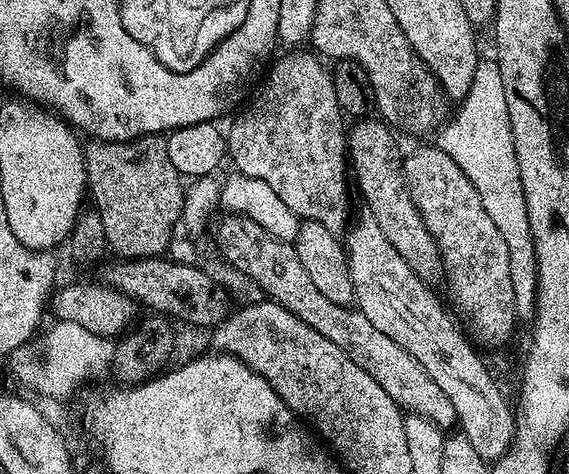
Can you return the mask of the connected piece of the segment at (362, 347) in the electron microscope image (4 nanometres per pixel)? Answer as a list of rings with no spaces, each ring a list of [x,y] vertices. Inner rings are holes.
[[[225,214],[222,217],[217,224],[217,248],[221,251],[222,258],[231,267],[238,268],[247,279],[254,280],[265,291],[264,295],[273,303],[283,306],[291,314],[295,314],[300,320],[307,322],[307,326],[311,326],[311,330],[319,330],[319,334],[323,334],[323,338],[327,338],[327,342],[335,342],[335,346],[339,346],[339,350],[343,350],[343,354],[347,354],[347,358],[351,358],[351,362],[355,362],[355,366],[359,366],[359,370],[367,370],[367,374],[371,374],[371,378],[375,378],[375,382],[379,382],[379,386],[383,386],[383,390],[387,390],[387,394],[397,403],[398,408],[414,416],[427,418],[443,430],[452,429],[457,424],[455,406],[452,404],[451,398],[447,398],[447,394],[443,394],[443,389],[431,379],[431,374],[427,374],[427,370],[423,370],[423,366],[419,366],[419,362],[415,362],[415,358],[411,358],[411,354],[407,354],[407,350],[403,350],[403,346],[399,346],[399,342],[391,342],[391,338],[387,338],[387,334],[382,334],[376,326],[371,326],[371,322],[367,322],[365,315],[358,312],[356,307],[336,304],[331,302],[331,298],[325,297],[311,283],[311,278],[307,275],[307,270],[303,270],[303,262],[299,262],[299,254],[293,249],[290,241],[280,240],[267,234],[267,230],[263,230],[263,226],[259,226],[259,222],[251,222],[251,218],[246,216]]]

